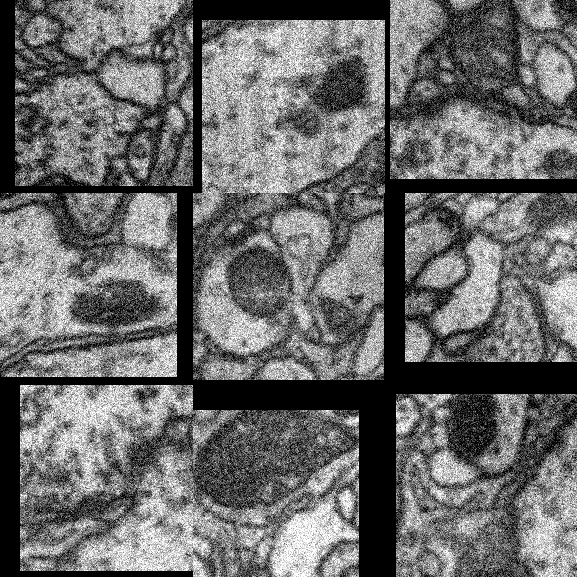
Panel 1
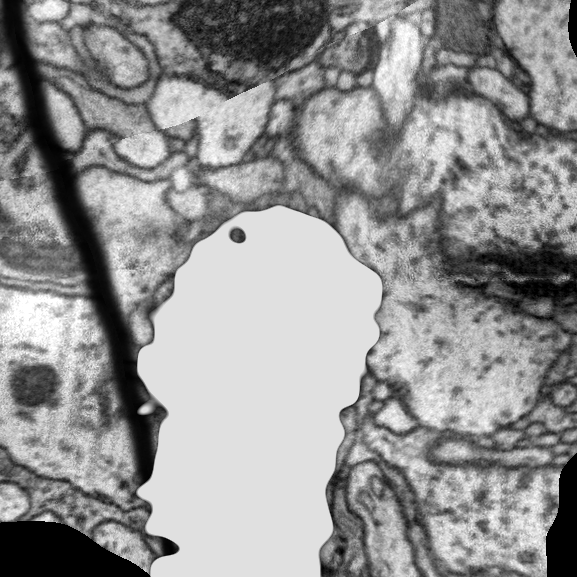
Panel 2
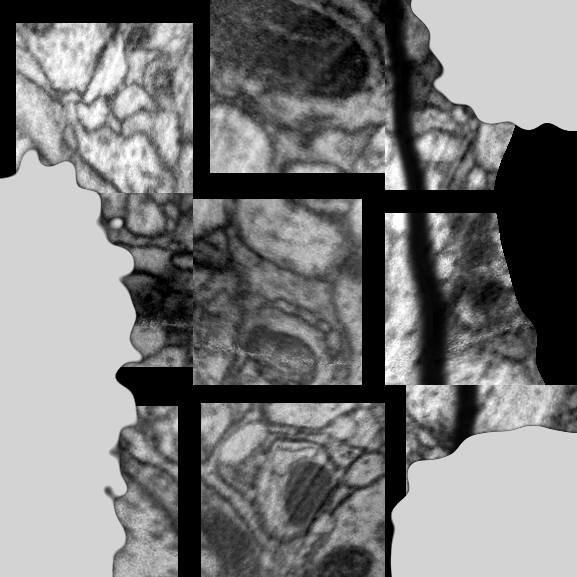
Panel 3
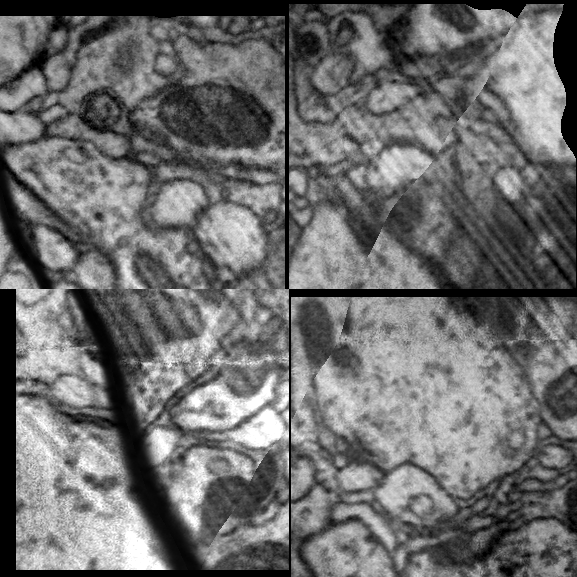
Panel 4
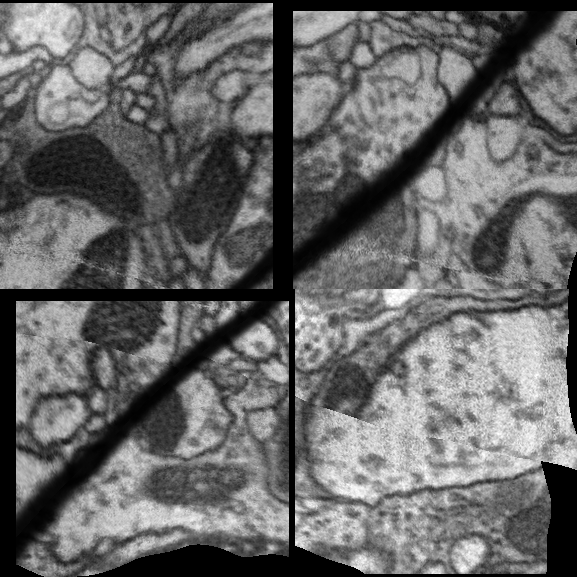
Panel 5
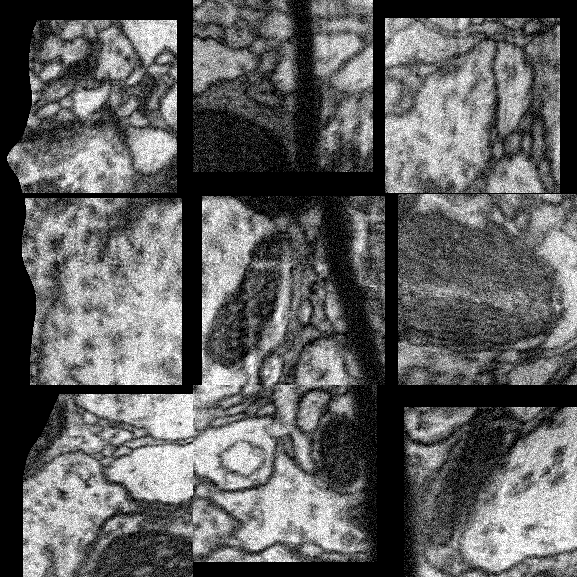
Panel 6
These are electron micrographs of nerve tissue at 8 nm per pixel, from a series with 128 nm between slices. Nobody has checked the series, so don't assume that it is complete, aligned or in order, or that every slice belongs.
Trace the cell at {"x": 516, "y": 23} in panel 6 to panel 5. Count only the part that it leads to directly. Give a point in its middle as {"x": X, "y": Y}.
{"x": 426, "y": 23}

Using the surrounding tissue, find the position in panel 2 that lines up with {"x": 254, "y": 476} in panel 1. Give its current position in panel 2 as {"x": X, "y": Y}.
{"x": 258, "y": 47}

